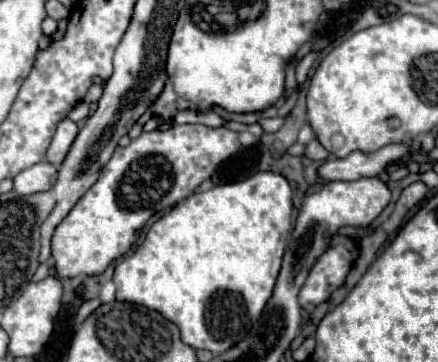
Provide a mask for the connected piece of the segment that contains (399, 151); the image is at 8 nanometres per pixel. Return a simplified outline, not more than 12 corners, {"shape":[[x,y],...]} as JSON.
{"shape":[[418,142],[390,144],[376,152],[330,158],[318,168],[324,180],[378,176]]}

